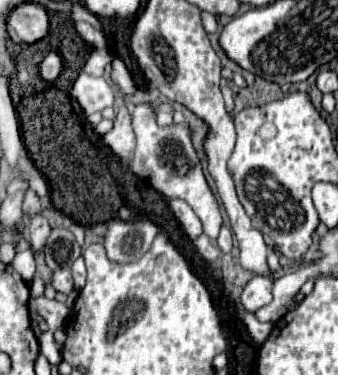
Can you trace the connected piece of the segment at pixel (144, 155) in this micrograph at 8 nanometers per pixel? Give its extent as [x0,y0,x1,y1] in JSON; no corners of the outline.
[131,104,221,238]

